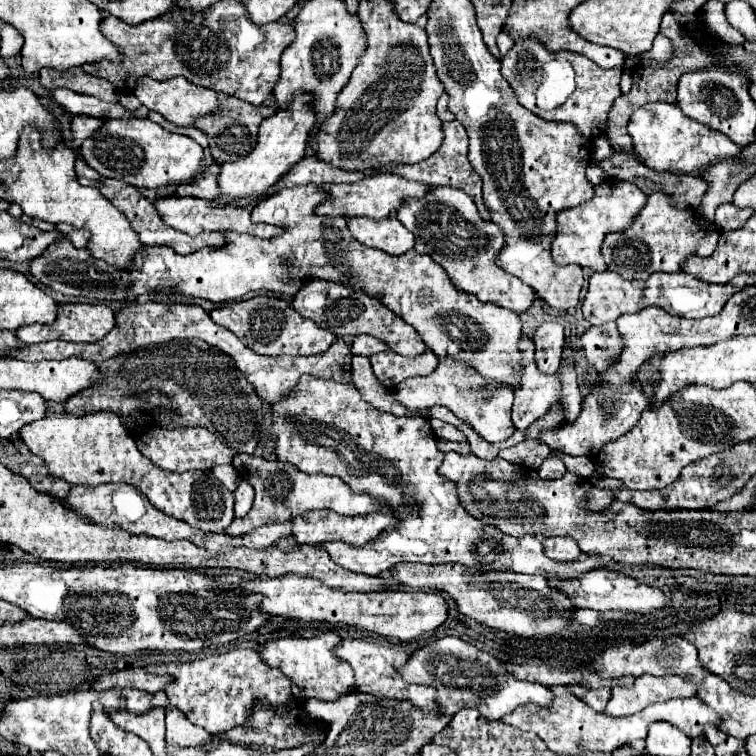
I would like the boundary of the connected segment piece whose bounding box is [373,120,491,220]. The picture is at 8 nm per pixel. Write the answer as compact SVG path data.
M457 120L443 122L443 142L441 142L441 148L435 154L431 154L427 160L421 160L419 164L403 164L403 166L385 164L385 166L379 166L379 168L373 168L373 172L387 172L387 174L391 172L391 174L397 174L401 178L425 182L425 184L431 184L431 186L451 186L451 188L459 188L459 190L467 192L475 200L481 218L483 220L491 220L491 214L485 208L483 198L481 198L481 178L475 174L473 166L467 160L467 132L461 126L461 122L457 122Z

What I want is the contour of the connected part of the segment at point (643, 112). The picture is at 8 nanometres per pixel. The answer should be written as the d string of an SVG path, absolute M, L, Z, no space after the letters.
M649 102L637 108L629 120L629 136L633 138L633 152L639 160L657 172L701 172L715 162L737 158L741 152L725 134L687 118L677 104L667 102Z

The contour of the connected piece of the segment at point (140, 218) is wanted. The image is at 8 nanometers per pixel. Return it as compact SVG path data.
M105 178L105 192L101 192L101 194L107 200L111 200L111 204L115 208L119 208L127 216L127 220L131 222L133 230L137 230L139 240L145 242L145 246L169 246L177 254L191 254L191 252L195 252L199 248L205 248L205 246L209 246L209 248L221 248L221 246L225 246L225 234L223 232L203 232L203 234L199 234L195 238L189 238L187 234L173 230L169 224L165 224L165 220L161 216L157 216L155 206L135 186L129 186L129 184L121 182L121 180L109 180L109 178Z

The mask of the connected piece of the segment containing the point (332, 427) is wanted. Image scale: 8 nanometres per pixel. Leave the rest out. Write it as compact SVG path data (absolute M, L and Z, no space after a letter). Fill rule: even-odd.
M301 378L301 382L297 382L297 386L291 390L291 394L287 394L281 402L269 404L269 414L271 414L269 436L275 440L275 452L279 460L295 464L305 474L321 472L321 474L339 476L355 492L373 494L375 498L381 498L395 508L395 514L401 522L391 530L385 530L375 542L369 542L363 548L355 548L345 542L323 544L329 556L347 570L373 576L391 570L401 562L421 562L421 564L457 562L485 572L513 570L521 574L539 574L543 578L573 580L595 568L609 568L609 570L617 568L611 558L601 558L601 556L589 556L585 560L575 560L575 562L551 560L545 556L543 544L537 536L513 538L503 534L495 526L485 526L481 520L473 518L469 512L465 512L459 506L459 498L453 482L441 478L438 474L444 453L435 446L435 434L429 426L429 420L421 416L395 416L389 412L375 410L373 406L369 406L369 402L361 398L359 390L353 384L321 380L321 378Z

